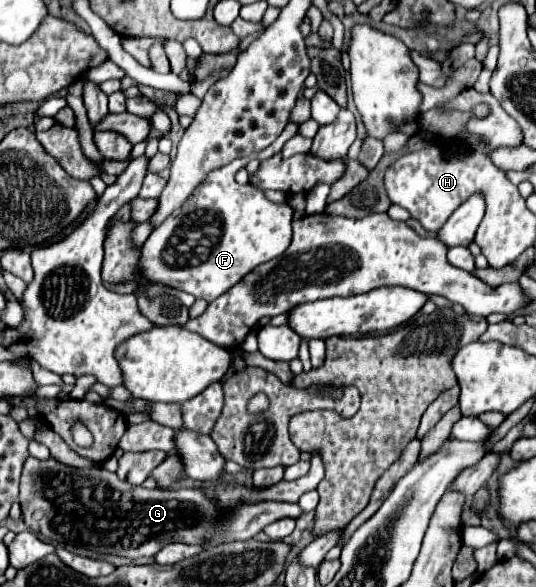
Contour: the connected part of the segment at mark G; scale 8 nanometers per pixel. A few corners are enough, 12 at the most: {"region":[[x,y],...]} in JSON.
{"region":[[28,457],[26,527],[98,555],[250,539],[296,503],[226,511]]}

